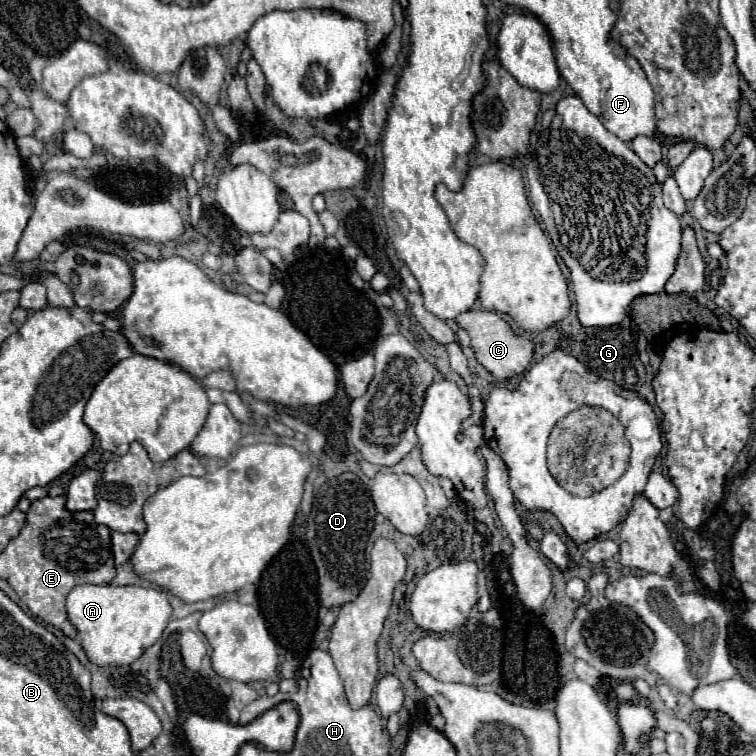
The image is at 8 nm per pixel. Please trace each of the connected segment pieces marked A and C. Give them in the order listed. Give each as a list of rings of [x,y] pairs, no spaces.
[[[78,585],[66,597],[70,623],[78,631],[80,645],[88,659],[98,667],[124,667],[134,663],[152,647],[170,621],[172,607],[164,591],[156,587],[116,587],[116,585]]]
[[[466,311],[466,313],[460,313],[454,321],[462,329],[468,331],[470,347],[474,349],[476,361],[486,371],[490,371],[496,379],[508,379],[512,375],[520,375],[530,365],[532,355],[534,355],[534,345],[528,339],[514,335],[510,325],[506,321],[502,321],[498,313],[494,313],[494,311]]]

